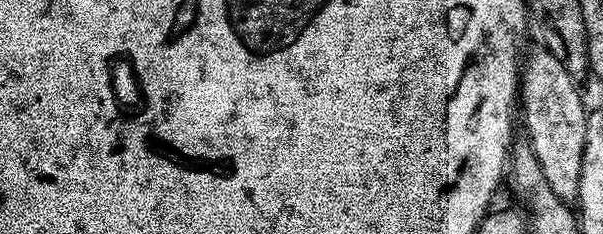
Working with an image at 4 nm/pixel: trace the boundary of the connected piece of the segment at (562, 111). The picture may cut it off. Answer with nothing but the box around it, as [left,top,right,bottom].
[519,48,587,203]

